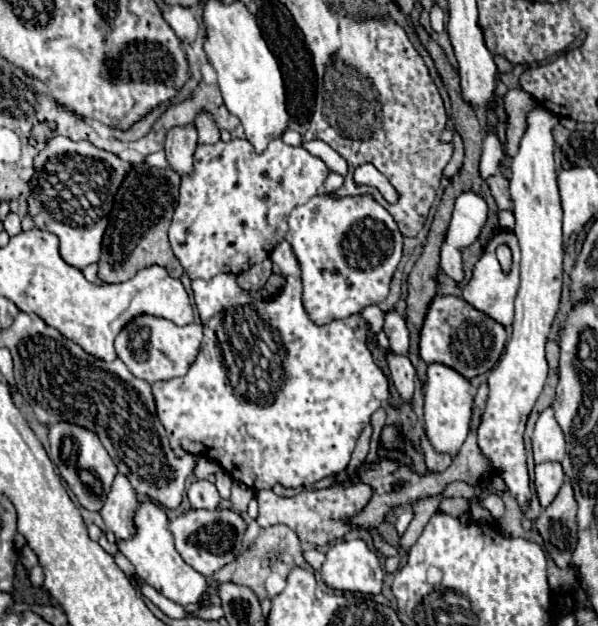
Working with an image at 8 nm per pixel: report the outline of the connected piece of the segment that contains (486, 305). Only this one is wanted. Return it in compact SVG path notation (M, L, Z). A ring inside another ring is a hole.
M496 231L492 235L492 239L486 243L484 253L476 261L474 271L472 271L472 279L462 289L462 299L466 303L470 303L474 309L486 313L488 317L492 317L494 321L498 321L500 325L504 325L508 329L512 325L512 321L514 321L514 297L518 293L518 265L520 265L520 249L518 249L516 235L514 233L506 233L506 231ZM500 243L506 243L512 249L512 269L510 269L510 273L504 273L500 269L500 263L498 263L496 255L494 255L494 249Z

